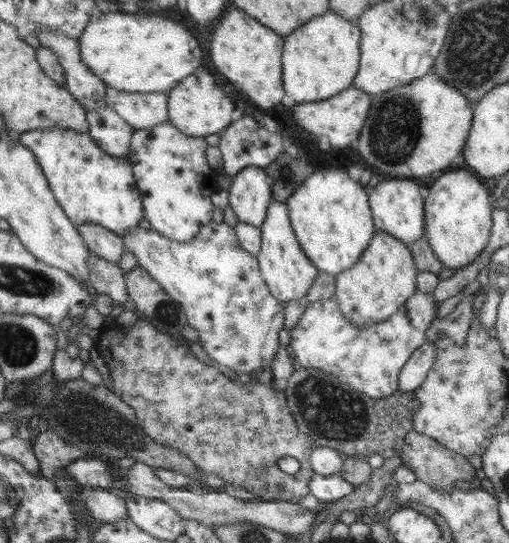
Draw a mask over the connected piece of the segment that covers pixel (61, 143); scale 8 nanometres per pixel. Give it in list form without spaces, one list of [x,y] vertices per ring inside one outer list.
[[[62,128],[25,132],[18,138],[34,153],[56,201],[75,226],[97,223],[122,236],[138,227],[145,218],[132,164],[126,157],[112,157],[87,133],[78,134]]]

